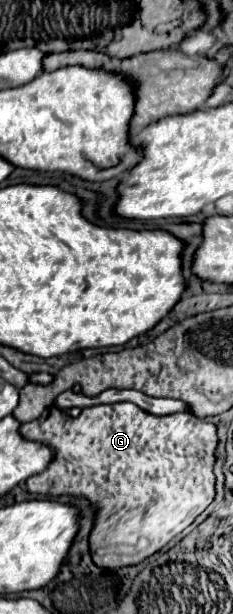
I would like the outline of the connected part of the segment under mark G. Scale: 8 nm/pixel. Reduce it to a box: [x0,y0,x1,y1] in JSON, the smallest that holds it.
[19,402,215,570]

